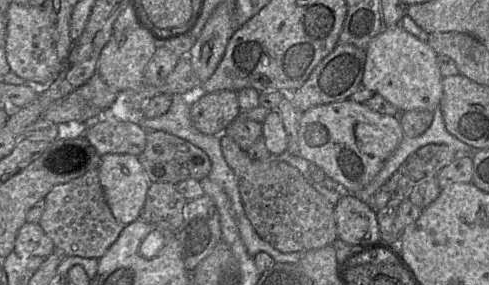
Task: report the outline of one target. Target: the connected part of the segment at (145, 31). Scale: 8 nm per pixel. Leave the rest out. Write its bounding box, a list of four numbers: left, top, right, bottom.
[97,17,158,92]

